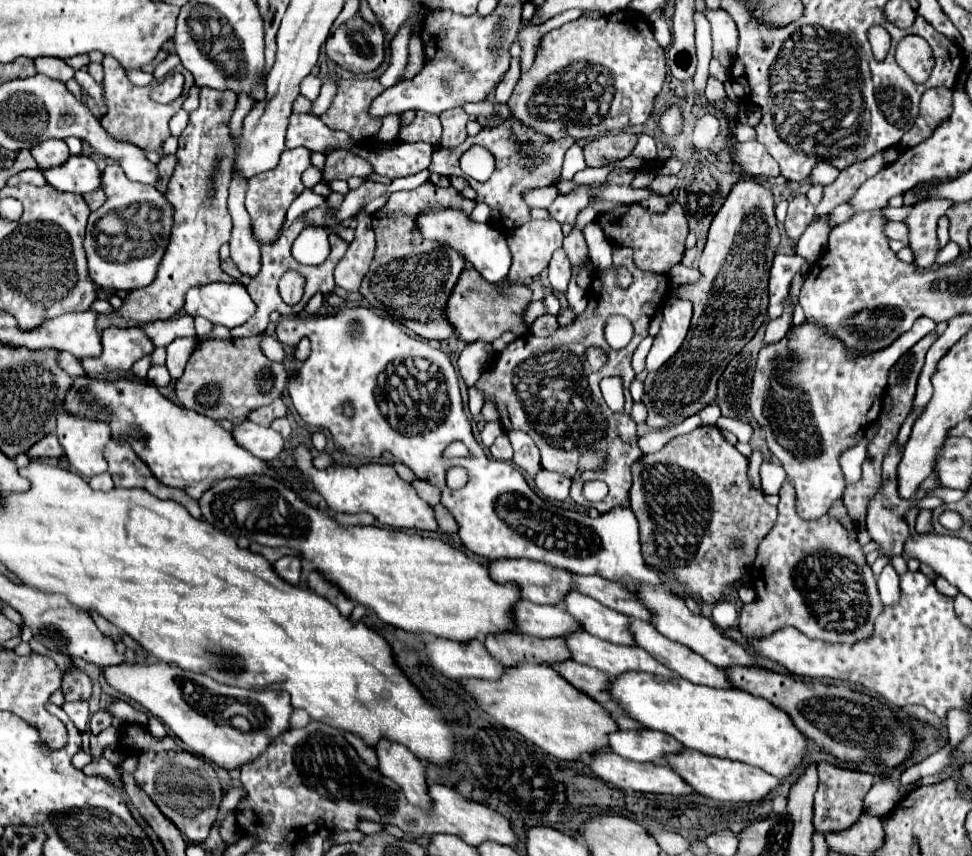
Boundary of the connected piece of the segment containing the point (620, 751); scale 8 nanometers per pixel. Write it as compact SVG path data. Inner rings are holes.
M639 729L639 731L615 731L609 735L613 753L631 761L653 761L659 763L665 755L681 753L683 745L661 731Z

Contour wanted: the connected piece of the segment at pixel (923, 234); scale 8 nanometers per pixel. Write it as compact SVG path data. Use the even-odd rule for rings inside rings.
M929 199L921 201L913 207L911 215L903 219L909 229L909 249L913 251L915 259L913 265L919 269L929 269L935 263L937 249L937 221L951 207L948 199Z

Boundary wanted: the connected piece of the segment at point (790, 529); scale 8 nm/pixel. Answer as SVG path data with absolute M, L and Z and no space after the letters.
M785 479L779 489L779 519L769 535L759 543L755 563L751 569L751 585L755 587L755 601L743 605L739 613L741 633L751 637L765 637L783 627L795 627L811 639L823 639L827 643L855 643L873 633L873 621L883 611L883 603L877 593L877 581L871 567L865 561L863 547L857 541L857 525L849 519L843 501L835 501L829 513L817 521L803 521L795 511L793 481Z

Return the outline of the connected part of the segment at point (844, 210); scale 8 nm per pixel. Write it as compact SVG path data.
M839 205L839 207L835 207L831 213L829 213L829 227L837 227L839 223L843 223L843 221L847 221L851 215L853 215L855 211L849 207L849 205Z

